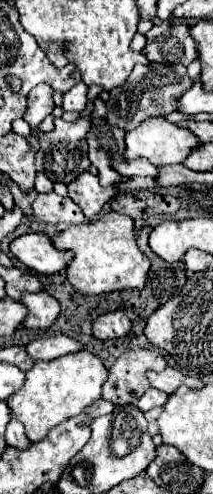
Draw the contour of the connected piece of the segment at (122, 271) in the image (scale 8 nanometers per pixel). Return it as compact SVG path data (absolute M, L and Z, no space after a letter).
M109 212L95 222L69 226L53 238L57 250L73 252L73 262L67 266L67 280L81 294L105 294L125 288L143 288L149 272L149 258L137 248L133 220L121 212Z

